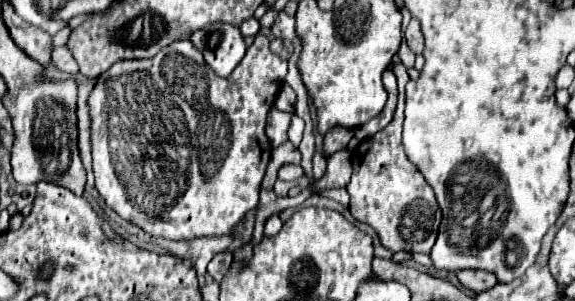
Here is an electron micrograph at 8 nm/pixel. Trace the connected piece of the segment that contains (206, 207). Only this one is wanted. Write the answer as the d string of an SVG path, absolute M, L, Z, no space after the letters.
M261 33L239 67L225 79L207 67L201 51L189 39L163 47L151 59L115 63L97 79L89 95L93 173L105 205L143 231L159 233L165 239L231 233L249 211L247 205L257 207L259 203L261 181L273 149L265 135L265 121L285 75L287 61L271 53L269 39Z

